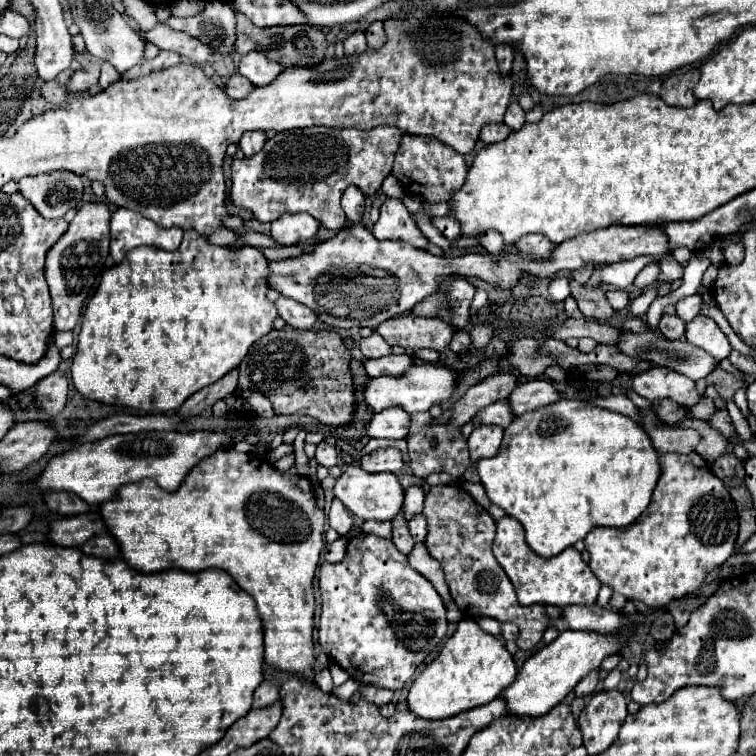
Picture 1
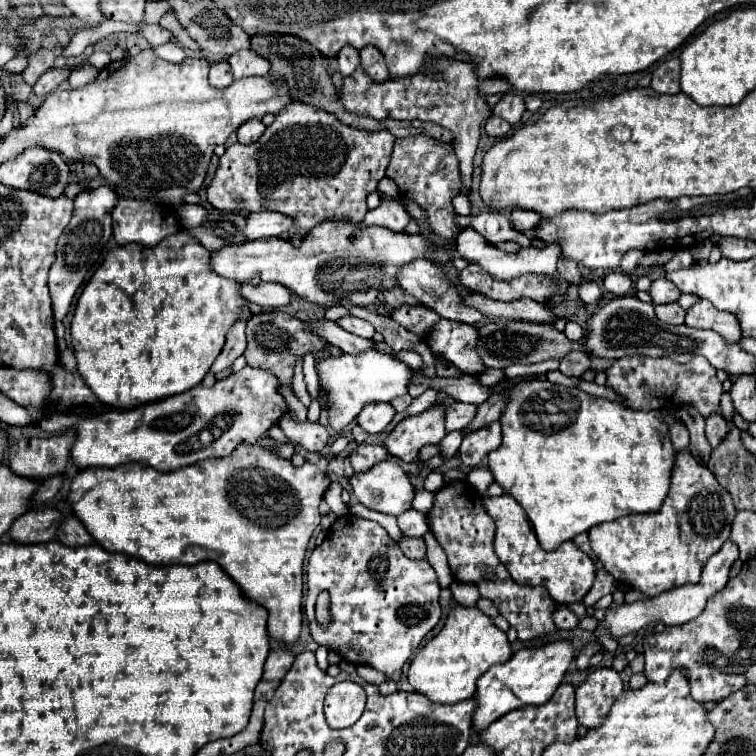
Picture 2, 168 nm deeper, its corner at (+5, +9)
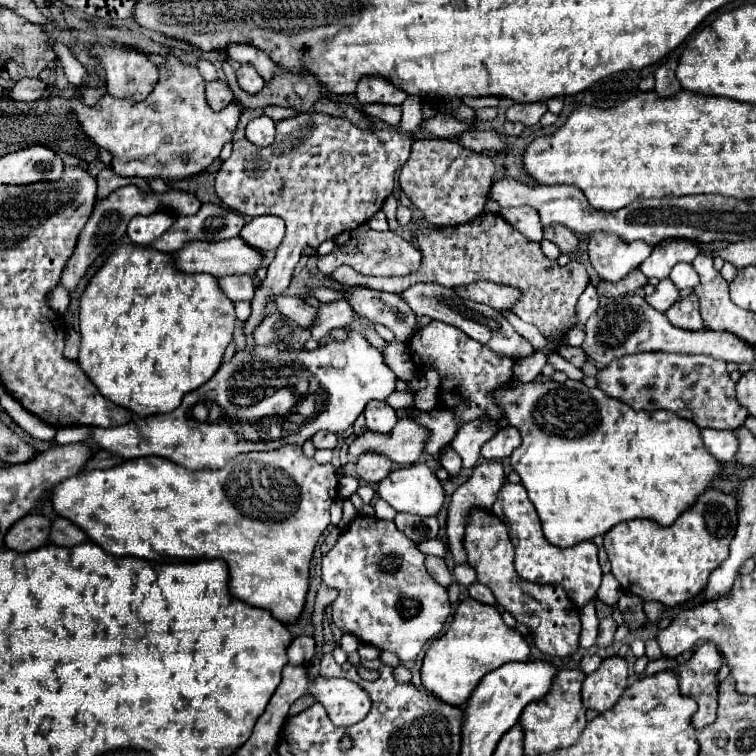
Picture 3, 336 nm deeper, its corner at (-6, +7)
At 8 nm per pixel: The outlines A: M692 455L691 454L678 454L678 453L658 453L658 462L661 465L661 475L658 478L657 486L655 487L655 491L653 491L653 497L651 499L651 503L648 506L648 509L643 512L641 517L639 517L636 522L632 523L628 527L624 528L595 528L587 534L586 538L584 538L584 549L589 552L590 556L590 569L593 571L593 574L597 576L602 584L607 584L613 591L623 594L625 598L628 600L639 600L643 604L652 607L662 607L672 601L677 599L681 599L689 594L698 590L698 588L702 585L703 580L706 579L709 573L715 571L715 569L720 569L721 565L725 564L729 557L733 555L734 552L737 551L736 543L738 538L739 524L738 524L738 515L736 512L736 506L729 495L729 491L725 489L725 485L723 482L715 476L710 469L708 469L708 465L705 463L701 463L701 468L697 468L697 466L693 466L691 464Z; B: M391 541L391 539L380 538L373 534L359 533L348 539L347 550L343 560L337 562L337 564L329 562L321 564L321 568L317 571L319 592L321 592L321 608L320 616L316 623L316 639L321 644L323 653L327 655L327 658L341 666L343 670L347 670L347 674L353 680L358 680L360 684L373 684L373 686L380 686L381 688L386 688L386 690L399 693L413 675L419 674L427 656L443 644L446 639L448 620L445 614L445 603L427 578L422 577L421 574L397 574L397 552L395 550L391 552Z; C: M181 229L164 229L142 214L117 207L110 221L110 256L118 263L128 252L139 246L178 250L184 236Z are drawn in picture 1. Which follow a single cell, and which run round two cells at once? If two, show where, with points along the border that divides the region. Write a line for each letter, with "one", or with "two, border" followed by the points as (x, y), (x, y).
A: one
B: one
C: one

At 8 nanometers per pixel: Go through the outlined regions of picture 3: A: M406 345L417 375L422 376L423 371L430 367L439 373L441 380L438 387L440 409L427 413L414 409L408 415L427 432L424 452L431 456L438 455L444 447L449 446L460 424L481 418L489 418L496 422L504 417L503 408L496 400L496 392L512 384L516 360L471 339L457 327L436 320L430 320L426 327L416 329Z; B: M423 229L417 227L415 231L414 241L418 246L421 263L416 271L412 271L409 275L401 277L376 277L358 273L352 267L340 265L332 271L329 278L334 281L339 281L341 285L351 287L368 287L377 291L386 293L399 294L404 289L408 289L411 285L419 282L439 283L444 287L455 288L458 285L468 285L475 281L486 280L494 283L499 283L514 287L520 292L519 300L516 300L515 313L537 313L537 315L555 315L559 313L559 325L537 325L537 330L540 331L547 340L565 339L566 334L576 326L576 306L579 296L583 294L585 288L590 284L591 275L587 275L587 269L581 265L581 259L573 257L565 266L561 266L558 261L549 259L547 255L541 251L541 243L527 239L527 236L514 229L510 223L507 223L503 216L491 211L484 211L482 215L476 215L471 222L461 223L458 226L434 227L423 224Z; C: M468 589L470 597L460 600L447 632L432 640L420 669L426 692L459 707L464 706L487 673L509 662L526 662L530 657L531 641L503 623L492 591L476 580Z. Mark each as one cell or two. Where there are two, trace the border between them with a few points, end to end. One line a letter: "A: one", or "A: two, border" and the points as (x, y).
A: two, border (440, 408), (449, 410), (454, 420), (459, 424)
B: one
C: two, border (470, 596), (487, 604), (496, 605)

